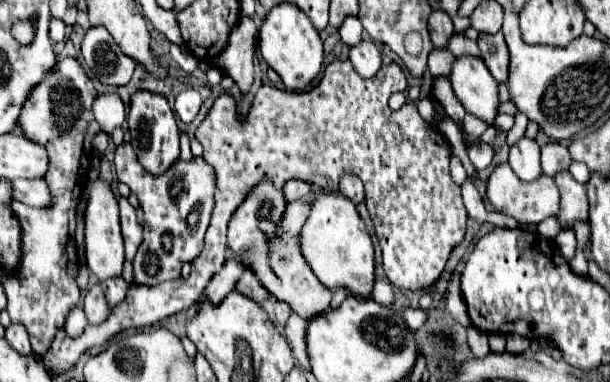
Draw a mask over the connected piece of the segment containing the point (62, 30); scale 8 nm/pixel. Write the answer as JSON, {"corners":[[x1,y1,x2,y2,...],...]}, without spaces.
{"corners":[[51,19,51,25,49,25,49,39,51,43,59,43,63,41,67,35,67,27,61,19]]}

